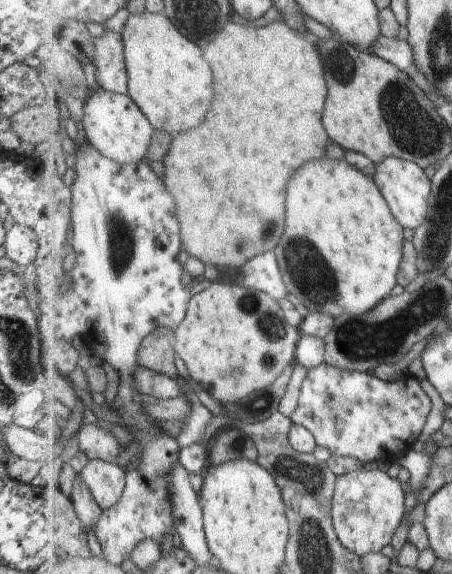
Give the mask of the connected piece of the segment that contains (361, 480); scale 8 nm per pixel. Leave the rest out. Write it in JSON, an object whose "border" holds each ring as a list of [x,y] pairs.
{"border":[[[361,469],[338,475],[334,495],[334,527],[342,541],[356,553],[366,557],[395,544],[396,534],[408,514],[408,491],[402,481],[382,469]]]}

